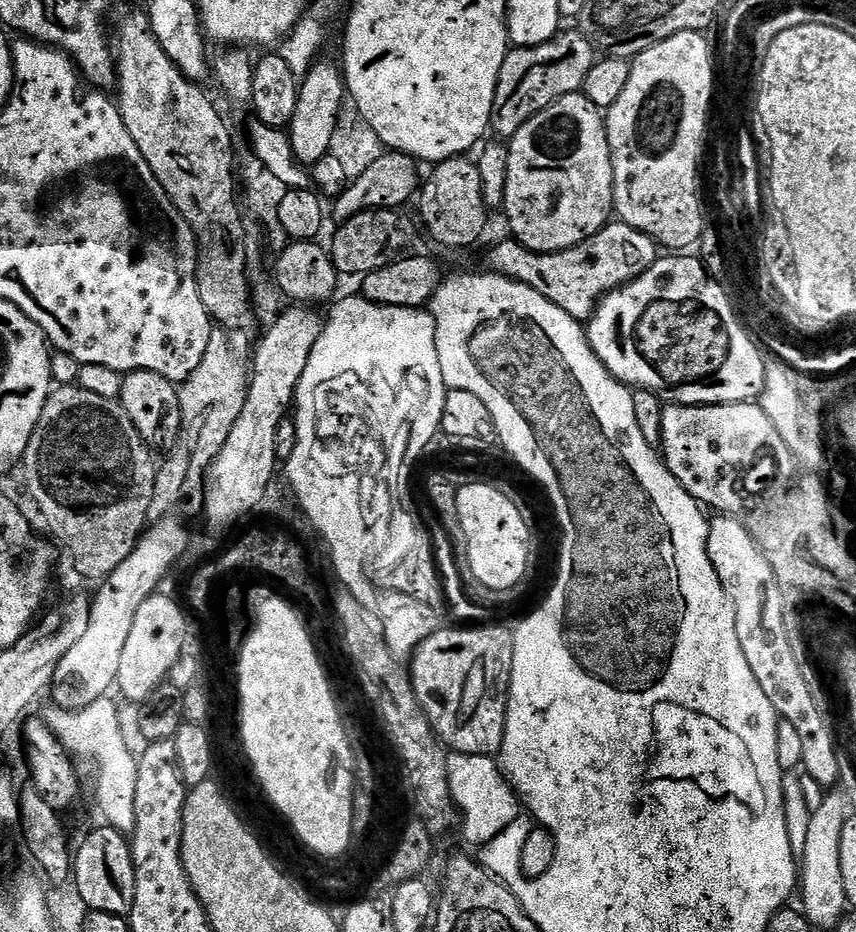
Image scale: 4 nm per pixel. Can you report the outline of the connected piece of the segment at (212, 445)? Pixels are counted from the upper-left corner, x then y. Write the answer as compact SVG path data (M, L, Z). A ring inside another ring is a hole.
M213 331L210 346L206 346L206 354L202 354L202 362L198 362L198 370L179 385L180 439L167 453L168 461L161 463L156 473L152 495L153 517L167 517L187 496L194 495L196 491L197 495L205 487L209 468L218 458L222 446L226 446L226 438L230 438L230 430L234 430L238 414L242 414L242 406L248 397L250 372L228 340L231 340L229 333Z

